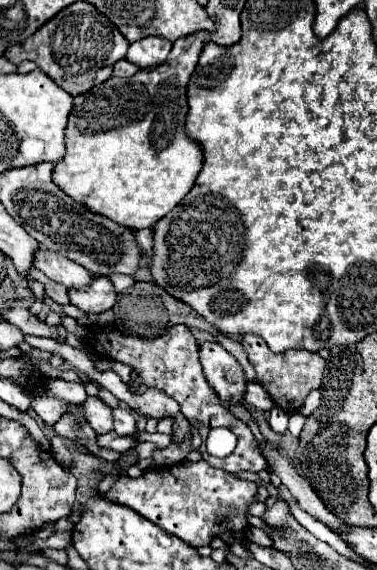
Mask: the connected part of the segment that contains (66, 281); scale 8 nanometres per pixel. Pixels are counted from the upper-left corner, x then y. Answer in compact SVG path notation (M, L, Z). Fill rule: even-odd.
M39 250L39 256L35 256L33 262L35 268L39 268L47 278L53 282L63 284L65 288L85 288L93 282L93 276L83 266L77 266L69 258L63 258L61 254L51 254L51 250Z

